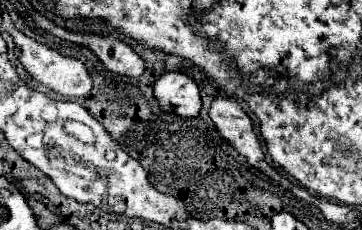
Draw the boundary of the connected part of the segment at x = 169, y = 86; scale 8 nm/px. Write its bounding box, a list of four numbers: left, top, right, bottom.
[154,72,202,118]

